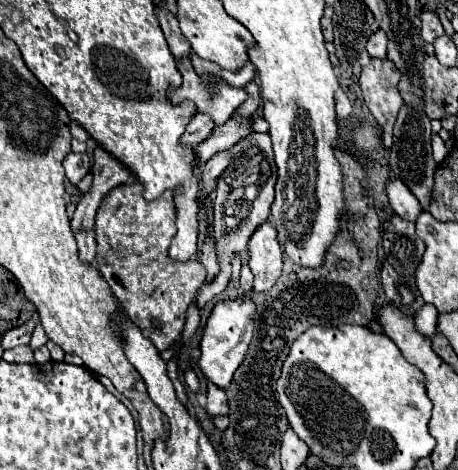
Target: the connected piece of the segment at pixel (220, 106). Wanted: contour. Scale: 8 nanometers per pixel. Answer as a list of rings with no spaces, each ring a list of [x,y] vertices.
[[[188,56],[178,62],[178,70],[182,74],[182,86],[170,92],[170,100],[176,104],[192,100],[198,112],[208,112],[218,126],[228,122],[232,112],[246,100],[244,88],[234,88],[216,76],[196,74]]]

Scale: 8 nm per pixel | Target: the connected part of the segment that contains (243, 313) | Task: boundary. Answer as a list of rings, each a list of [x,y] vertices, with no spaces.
[[[236,298],[236,300],[216,304],[214,312],[210,314],[204,326],[204,336],[200,342],[202,354],[198,358],[198,366],[208,382],[216,384],[222,390],[230,386],[236,368],[242,364],[242,358],[248,352],[252,330],[254,330],[254,304],[248,298]]]

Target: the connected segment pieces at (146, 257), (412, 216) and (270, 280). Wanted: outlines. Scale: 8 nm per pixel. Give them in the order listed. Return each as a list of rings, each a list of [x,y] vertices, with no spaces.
[[[142,184],[116,186],[108,192],[96,214],[96,262],[102,278],[126,310],[128,318],[162,352],[180,336],[188,304],[200,290],[206,270],[198,260],[178,262],[168,258],[168,246],[176,234],[174,194],[164,192],[154,202],[142,198]]]
[[[398,178],[386,182],[386,194],[388,194],[390,206],[394,208],[394,212],[400,214],[404,220],[414,222],[420,216],[420,212],[422,212],[420,202],[408,190],[408,186],[404,186],[404,182],[400,182]]]
[[[264,222],[248,242],[250,270],[254,274],[254,290],[266,292],[282,274],[282,248],[276,238],[276,230],[270,222]]]

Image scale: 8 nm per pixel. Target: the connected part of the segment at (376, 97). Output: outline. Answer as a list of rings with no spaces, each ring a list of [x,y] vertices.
[[[370,58],[370,62],[362,68],[360,88],[362,98],[384,130],[384,146],[390,149],[393,144],[393,128],[400,108],[404,106],[402,96],[398,92],[400,72],[396,70],[392,60]]]

